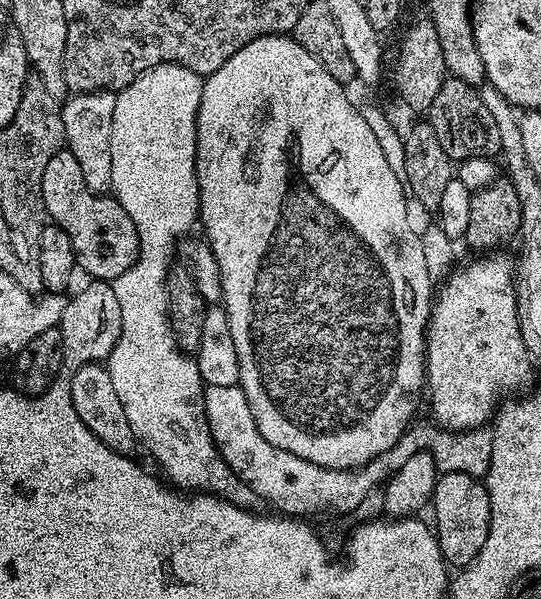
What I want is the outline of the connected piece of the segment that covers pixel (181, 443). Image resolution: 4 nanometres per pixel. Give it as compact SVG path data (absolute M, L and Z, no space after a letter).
M161 63L159 67L153 67L150 71L145 71L140 77L136 77L136 81L132 81L124 90L116 94L116 113L112 113L112 195L113 198L117 199L118 204L122 206L124 213L128 213L128 217L132 217L132 221L136 225L136 233L138 234L138 259L124 273L120 273L120 277L112 280L117 304L120 305L122 332L120 333L119 340L116 341L115 348L112 349L109 358L106 359L104 366L110 372L112 386L116 389L116 393L120 396L120 401L124 405L124 417L128 417L128 425L132 425L132 433L135 440L141 446L143 443L150 450L151 457L166 470L167 476L165 475L165 478L175 488L181 489L186 493L214 495L218 499L223 499L232 505L244 508L245 511L257 512L263 506L262 498L252 489L248 489L248 485L244 485L244 481L240 481L236 477L236 473L224 461L221 451L218 450L218 444L214 442L214 438L210 432L210 426L206 420L204 397L202 396L204 384L202 382L202 374L198 368L197 358L191 357L179 347L175 335L171 331L171 312L168 310L168 276L166 277L166 270L169 269L170 258L174 255L174 238L177 235L184 234L193 223L195 226L196 220L200 215L198 209L198 178L194 170L196 169L196 149L198 148L198 142L196 141L196 121L198 120L198 106L200 105L200 97L202 96L203 82L203 76L192 73L192 69L184 69L175 63Z

